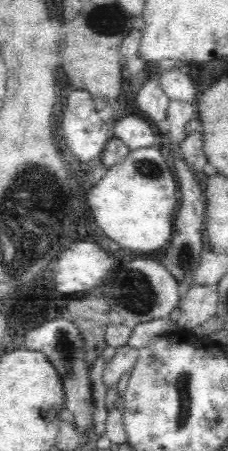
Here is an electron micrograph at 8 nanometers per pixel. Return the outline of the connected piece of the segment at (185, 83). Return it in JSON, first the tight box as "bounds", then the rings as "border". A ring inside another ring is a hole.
{"bounds":[159,67,200,106],"border":[[[178,67],[169,72],[159,73],[159,86],[171,102],[197,106],[200,91],[193,81],[187,77],[187,73],[183,73],[183,70]]]}

